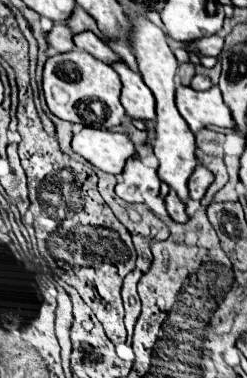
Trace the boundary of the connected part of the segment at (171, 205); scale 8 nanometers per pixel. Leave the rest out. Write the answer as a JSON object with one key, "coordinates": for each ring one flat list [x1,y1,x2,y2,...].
{"coordinates":[[174,190,168,192,168,196,164,198,166,200,166,208,168,208,168,214,174,222,186,222,188,220,188,214,186,214,186,204,178,198,178,194,174,194]]}

